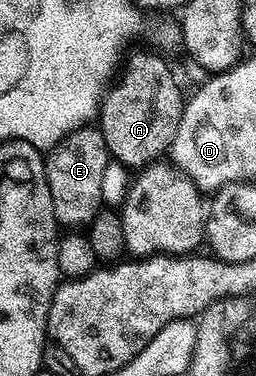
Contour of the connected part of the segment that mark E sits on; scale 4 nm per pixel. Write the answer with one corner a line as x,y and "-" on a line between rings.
80,127
71,131
53,149
48,150
45,157
45,174
47,187
51,187
51,207
55,207
55,219
61,227
85,227
101,212
103,202
103,171
110,160
109,148
103,139
100,128

